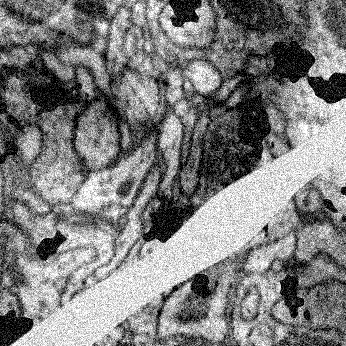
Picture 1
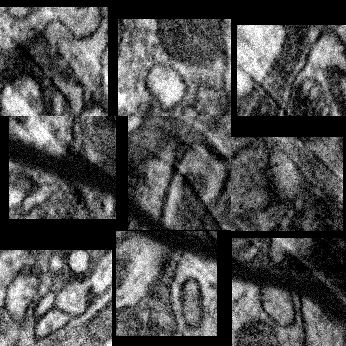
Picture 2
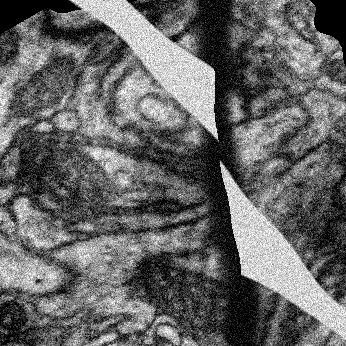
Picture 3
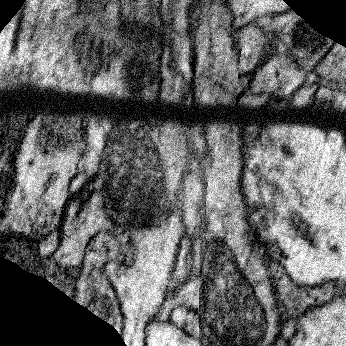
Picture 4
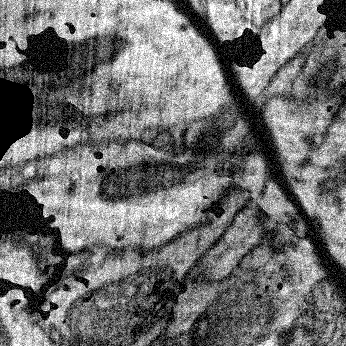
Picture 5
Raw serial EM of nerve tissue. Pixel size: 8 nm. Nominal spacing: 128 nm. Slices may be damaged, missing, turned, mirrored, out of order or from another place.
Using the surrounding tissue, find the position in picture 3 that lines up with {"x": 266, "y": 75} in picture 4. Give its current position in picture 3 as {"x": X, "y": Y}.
{"x": 319, "y": 119}

